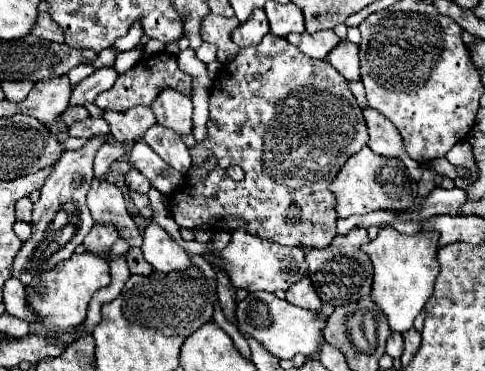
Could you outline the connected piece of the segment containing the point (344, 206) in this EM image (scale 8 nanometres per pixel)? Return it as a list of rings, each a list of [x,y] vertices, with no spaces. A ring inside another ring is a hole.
[[[363,147],[359,153],[349,157],[339,175],[333,179],[329,191],[333,191],[337,199],[335,211],[339,217],[365,215],[375,209],[403,211],[405,207],[409,207],[409,203],[415,203],[417,199],[417,183],[409,177],[405,165],[399,159],[377,155],[369,147]]]

